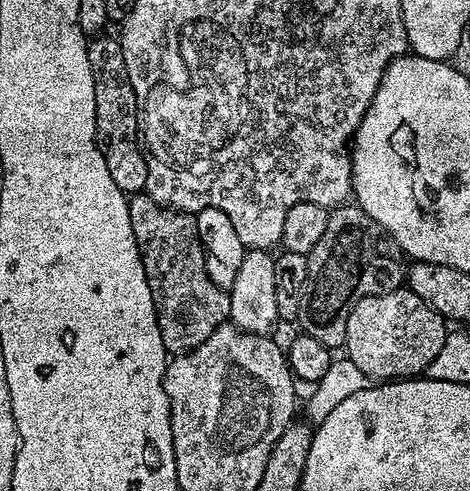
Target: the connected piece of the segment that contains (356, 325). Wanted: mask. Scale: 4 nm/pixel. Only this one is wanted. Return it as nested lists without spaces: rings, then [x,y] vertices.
[[[401,287],[382,295],[369,295],[354,303],[354,311],[350,311],[346,319],[343,348],[348,349],[348,357],[358,372],[383,383],[427,374],[449,332],[445,317],[437,309],[427,305],[411,289]]]

